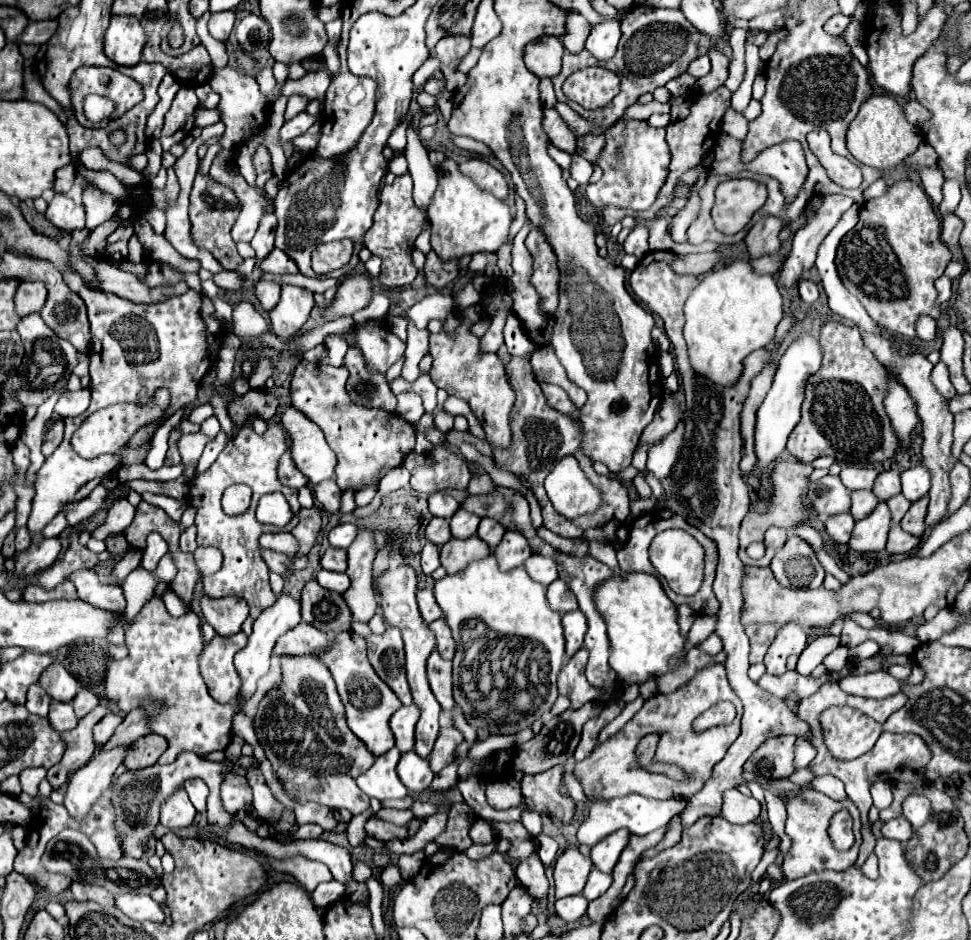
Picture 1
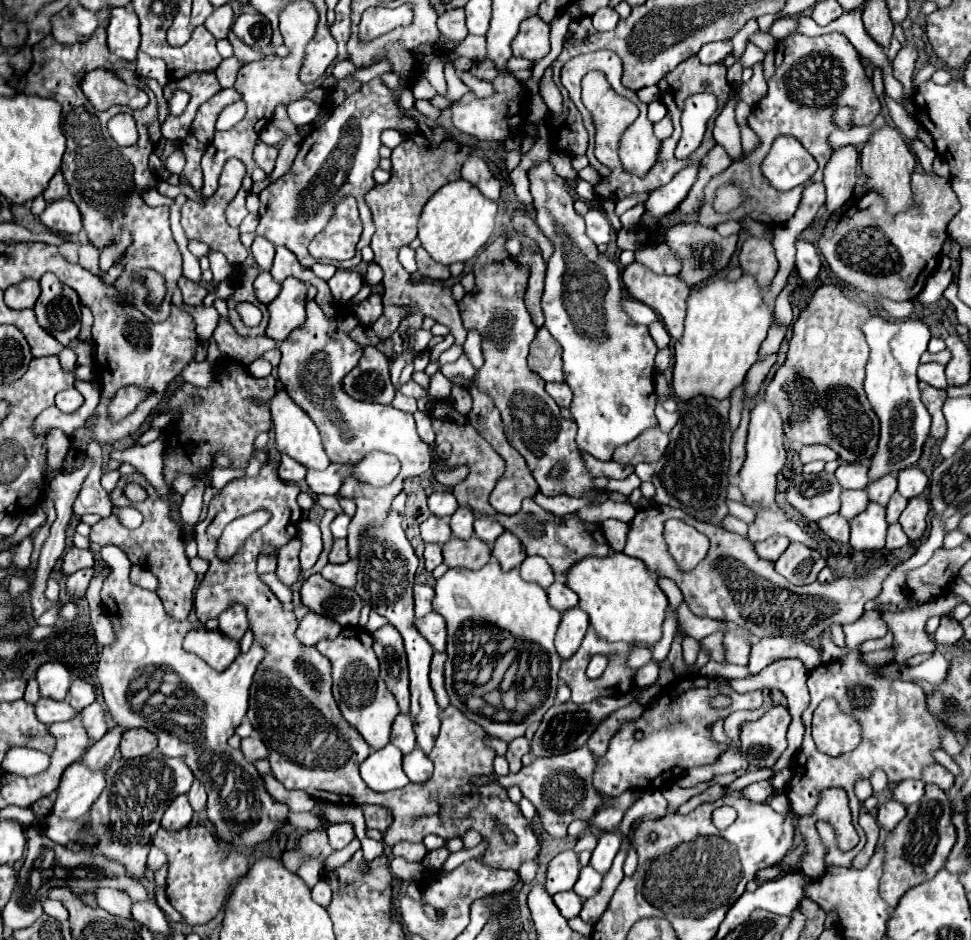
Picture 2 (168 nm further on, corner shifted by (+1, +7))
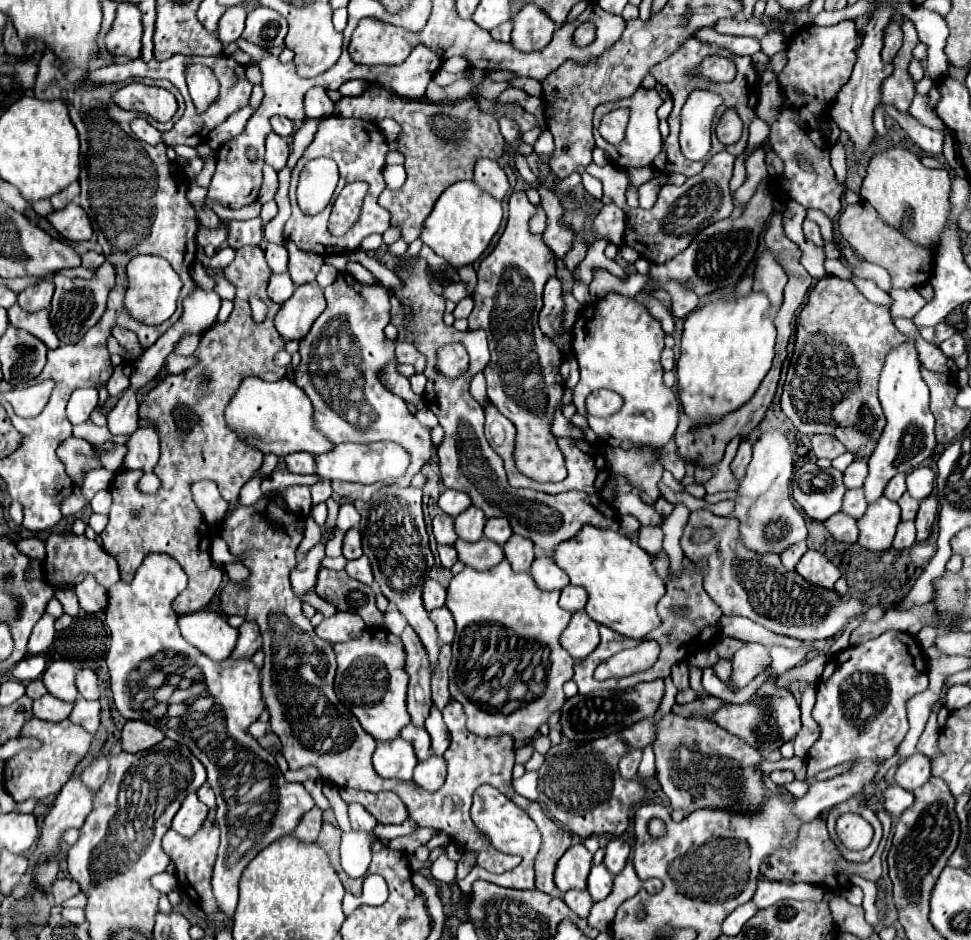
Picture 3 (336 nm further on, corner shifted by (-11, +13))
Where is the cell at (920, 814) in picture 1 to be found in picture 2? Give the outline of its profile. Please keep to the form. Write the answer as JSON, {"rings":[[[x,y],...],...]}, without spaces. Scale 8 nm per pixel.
{"rings":[[[910,779],[910,781],[900,781],[894,785],[892,795],[896,801],[900,801],[902,805],[912,805],[916,801],[920,801],[920,797],[924,795],[924,781],[920,779]]]}

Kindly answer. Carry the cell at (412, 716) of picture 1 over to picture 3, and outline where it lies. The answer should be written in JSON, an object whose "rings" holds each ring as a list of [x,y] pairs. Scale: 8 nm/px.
{"rings":[[[408,723],[402,733],[400,733],[402,739],[410,741],[414,745],[414,751],[416,751],[416,757],[422,761],[422,759],[428,759],[430,755],[430,735],[424,727],[416,727],[414,723]]]}

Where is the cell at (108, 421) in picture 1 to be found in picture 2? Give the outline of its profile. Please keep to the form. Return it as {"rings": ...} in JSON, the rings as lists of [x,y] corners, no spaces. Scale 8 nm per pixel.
{"rings":[[[124,387],[116,393],[114,403],[110,405],[110,417],[114,421],[120,421],[122,417],[126,417],[142,399],[146,399],[148,391],[140,389],[140,387]]]}

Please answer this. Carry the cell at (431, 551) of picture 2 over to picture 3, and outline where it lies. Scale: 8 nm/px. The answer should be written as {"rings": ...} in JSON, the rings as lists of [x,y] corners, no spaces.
{"rings":[[[438,545],[438,555],[442,561],[442,567],[446,567],[446,569],[450,569],[458,561],[454,545]]]}

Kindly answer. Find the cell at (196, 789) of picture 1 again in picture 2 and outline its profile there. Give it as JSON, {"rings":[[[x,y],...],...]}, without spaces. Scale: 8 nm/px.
{"rings":[[[200,781],[192,783],[192,787],[188,791],[188,801],[194,811],[202,811],[206,807],[206,793],[204,793],[204,785],[200,785]]]}

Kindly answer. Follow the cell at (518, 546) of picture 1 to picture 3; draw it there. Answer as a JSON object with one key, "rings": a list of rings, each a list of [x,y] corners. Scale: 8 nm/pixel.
{"rings":[[[512,535],[504,545],[504,555],[514,571],[530,571],[534,561],[534,543],[522,535]]]}

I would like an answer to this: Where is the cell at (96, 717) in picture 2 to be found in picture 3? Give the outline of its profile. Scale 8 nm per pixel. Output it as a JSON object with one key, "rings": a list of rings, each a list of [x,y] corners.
{"rings":[[[78,699],[68,719],[76,725],[82,725],[90,733],[96,733],[100,727],[100,701]]]}

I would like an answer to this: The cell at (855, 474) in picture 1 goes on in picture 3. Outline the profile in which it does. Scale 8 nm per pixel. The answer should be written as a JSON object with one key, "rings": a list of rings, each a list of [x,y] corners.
{"rings":[[[856,457],[856,459],[848,465],[848,469],[844,471],[844,485],[846,485],[848,489],[862,487],[866,477],[868,477],[868,463],[866,463],[866,459]]]}

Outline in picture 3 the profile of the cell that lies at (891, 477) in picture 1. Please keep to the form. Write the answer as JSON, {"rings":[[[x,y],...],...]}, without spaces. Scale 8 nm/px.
{"rings":[[[898,473],[898,475],[886,485],[884,495],[886,495],[890,501],[898,501],[904,491],[906,491],[906,475],[904,475],[904,473]]]}

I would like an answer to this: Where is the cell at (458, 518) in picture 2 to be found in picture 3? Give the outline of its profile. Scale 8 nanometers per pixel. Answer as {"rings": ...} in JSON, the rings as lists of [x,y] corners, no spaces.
{"rings":[[[470,505],[466,511],[462,511],[456,517],[456,533],[458,533],[460,539],[474,543],[474,541],[478,541],[482,537],[484,523],[486,523],[484,513],[478,507]]]}

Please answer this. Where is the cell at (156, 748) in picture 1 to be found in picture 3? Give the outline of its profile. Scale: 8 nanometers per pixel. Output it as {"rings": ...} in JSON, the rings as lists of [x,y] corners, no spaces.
{"rings":[[[126,721],[122,729],[122,749],[138,753],[154,747],[164,739],[164,733],[146,721]]]}

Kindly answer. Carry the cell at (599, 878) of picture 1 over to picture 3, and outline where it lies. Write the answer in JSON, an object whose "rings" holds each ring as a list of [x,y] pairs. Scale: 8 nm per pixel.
{"rings":[[[594,865],[588,875],[588,893],[594,901],[602,901],[608,897],[612,889],[612,873],[604,865]]]}

